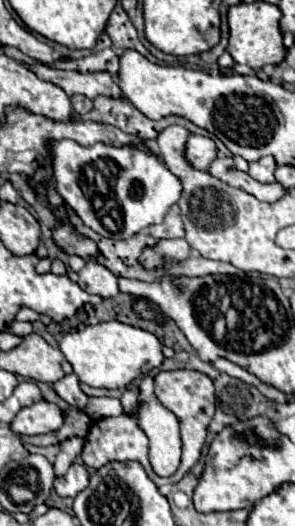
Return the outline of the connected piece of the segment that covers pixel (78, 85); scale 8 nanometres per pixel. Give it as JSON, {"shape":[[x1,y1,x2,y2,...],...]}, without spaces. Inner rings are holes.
{"shape":[[24,65,28,67,38,79,50,81,58,85,66,95,86,95,88,99,94,99,98,95,110,95,120,97,120,89,114,83,114,79,104,73,76,73,76,71,60,71,48,65]]}

